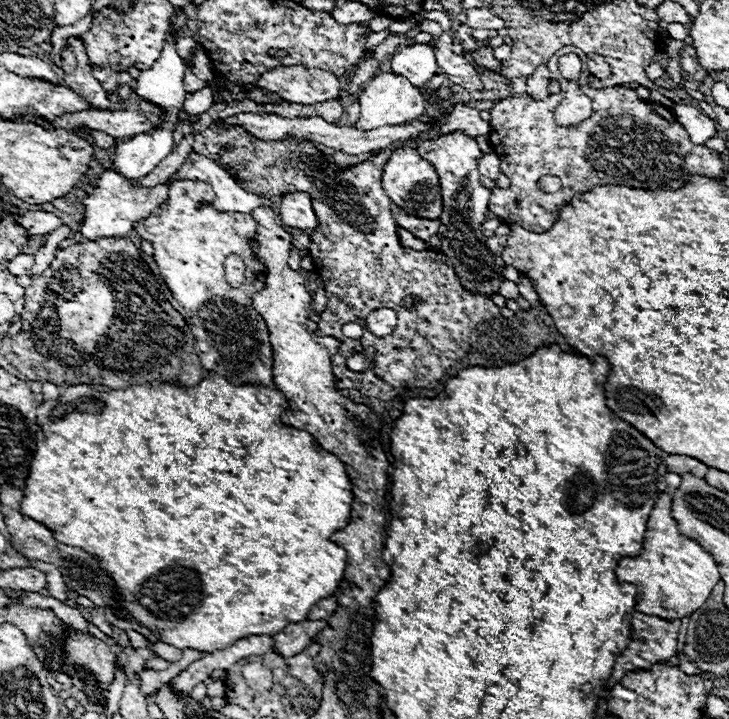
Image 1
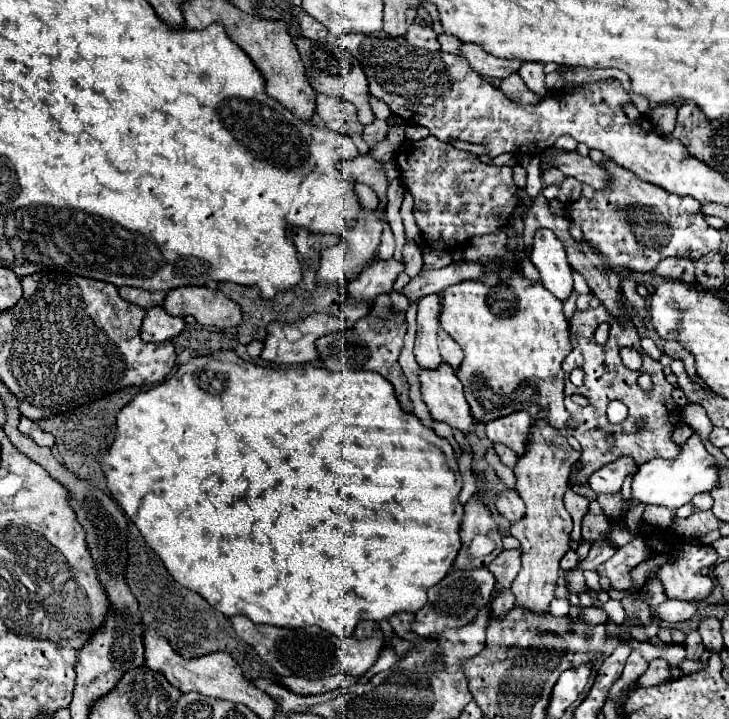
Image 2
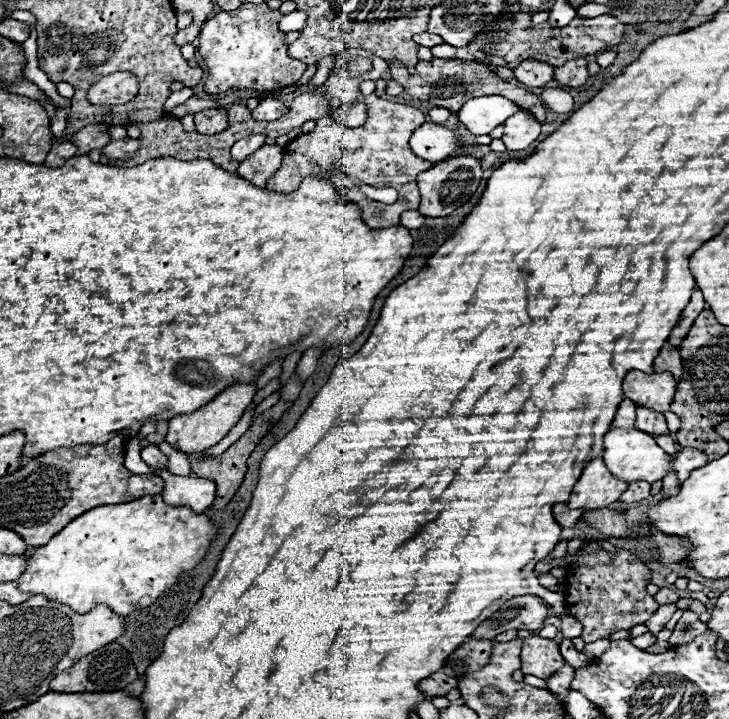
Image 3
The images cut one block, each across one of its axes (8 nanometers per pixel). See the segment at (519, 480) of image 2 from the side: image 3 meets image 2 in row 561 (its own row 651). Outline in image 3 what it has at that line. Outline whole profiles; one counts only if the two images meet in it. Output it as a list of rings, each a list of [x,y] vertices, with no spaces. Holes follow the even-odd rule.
[[[538,634],[524,638],[520,658],[522,658],[524,674],[532,674],[532,676],[544,678],[544,680],[550,678],[552,674],[556,674],[566,664],[566,660],[560,654],[558,642],[540,638]]]

